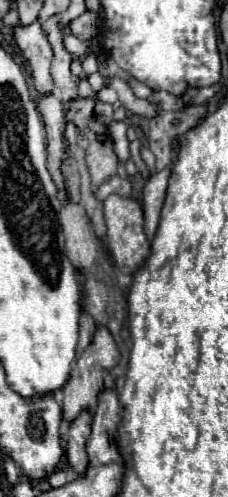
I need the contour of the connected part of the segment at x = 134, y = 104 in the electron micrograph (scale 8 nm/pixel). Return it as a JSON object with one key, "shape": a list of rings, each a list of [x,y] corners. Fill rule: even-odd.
{"shape":[[[109,78],[109,84],[107,84],[107,86],[111,86],[113,90],[117,90],[121,104],[123,104],[129,112],[133,112],[133,114],[143,114],[143,116],[147,116],[147,118],[155,116],[155,106],[153,106],[149,100],[139,100],[139,98],[131,92],[131,88],[127,86],[127,82],[123,82],[123,80],[119,80],[119,78]]]}

